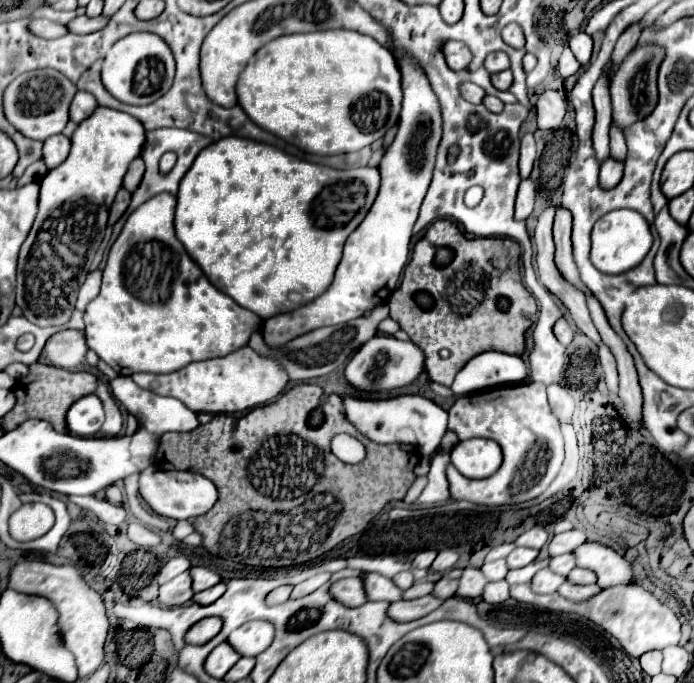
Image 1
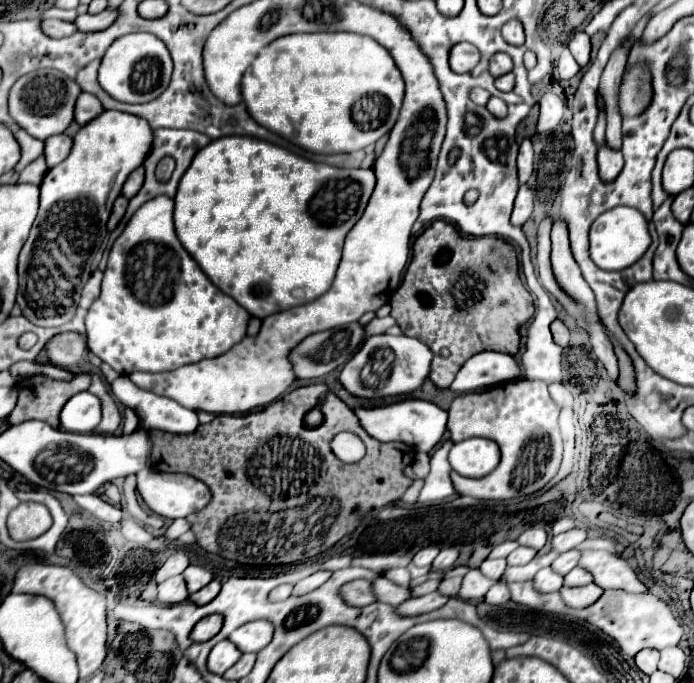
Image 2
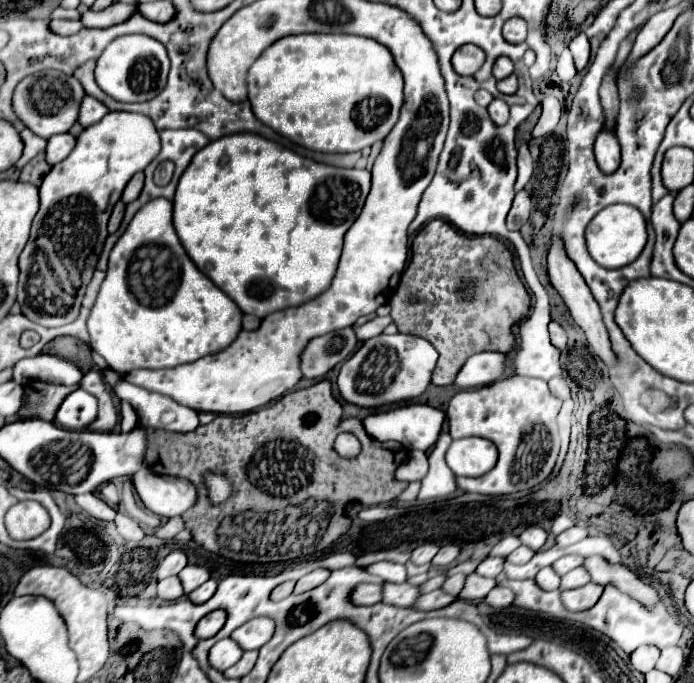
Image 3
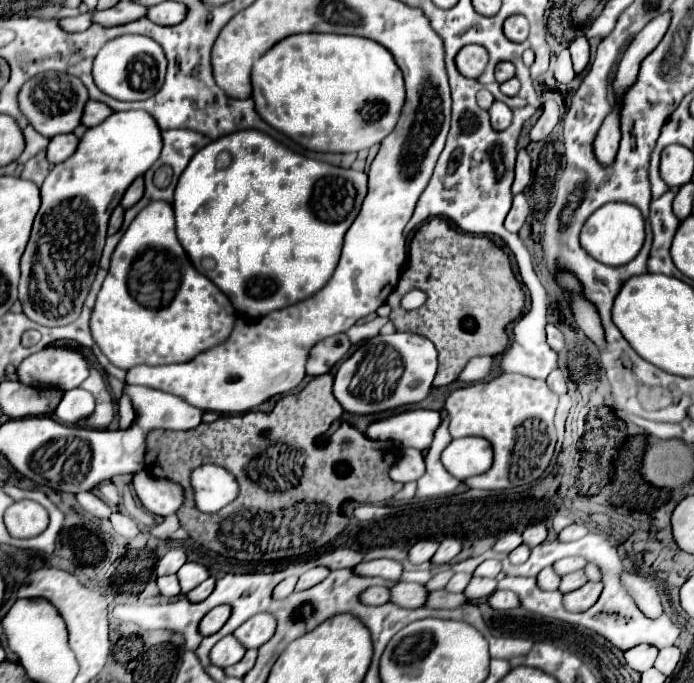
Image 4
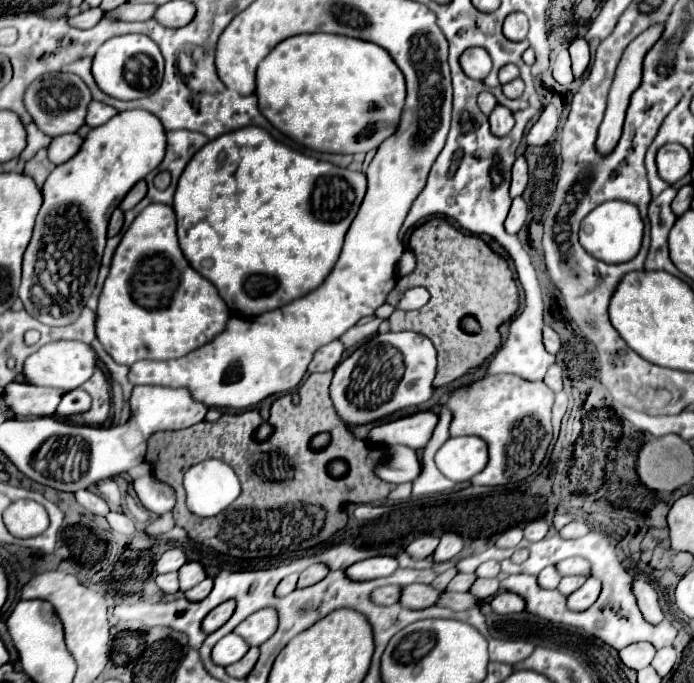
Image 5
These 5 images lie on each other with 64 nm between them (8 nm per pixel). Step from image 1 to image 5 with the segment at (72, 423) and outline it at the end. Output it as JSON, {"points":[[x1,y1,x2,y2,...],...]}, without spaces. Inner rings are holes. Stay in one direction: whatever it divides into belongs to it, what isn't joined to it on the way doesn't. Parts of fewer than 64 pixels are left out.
{"points":[[82,388,70,390,62,396,62,402,58,404,56,416,58,418,70,418,74,414,84,414,90,410,90,404,92,404,92,398,88,392,84,392]]}

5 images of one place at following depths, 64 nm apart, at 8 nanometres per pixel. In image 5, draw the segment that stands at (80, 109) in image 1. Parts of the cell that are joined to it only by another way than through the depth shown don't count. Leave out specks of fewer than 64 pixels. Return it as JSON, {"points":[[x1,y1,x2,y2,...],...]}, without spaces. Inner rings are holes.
{"points":[[92,100,90,106,88,106,88,114,86,114,86,124,90,128,96,128,96,126,102,126,104,122,108,122,114,114,118,114,116,108,108,106,108,104,102,104,102,102,96,102]]}

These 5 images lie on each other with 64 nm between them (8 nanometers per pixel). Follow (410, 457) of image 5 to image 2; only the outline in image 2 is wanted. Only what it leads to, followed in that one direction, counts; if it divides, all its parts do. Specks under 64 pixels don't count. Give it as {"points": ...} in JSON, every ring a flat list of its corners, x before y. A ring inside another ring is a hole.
{"points":[[418,452,418,454,416,454,416,460,414,460,414,464,406,468,406,476,414,478,414,480,416,480,416,478,426,478,428,470,430,470,430,466,428,466,428,454,424,454,424,452]]}

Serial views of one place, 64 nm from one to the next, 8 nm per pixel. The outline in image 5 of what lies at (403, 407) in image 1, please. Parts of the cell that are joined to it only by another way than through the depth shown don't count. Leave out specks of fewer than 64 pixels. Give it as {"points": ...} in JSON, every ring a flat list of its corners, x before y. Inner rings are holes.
{"points":[[424,410,410,416,402,416,392,422,376,424,370,430,368,440,378,444,390,444,390,446,404,444,414,450,422,450,428,444,436,424,438,424,438,416,432,410]]}

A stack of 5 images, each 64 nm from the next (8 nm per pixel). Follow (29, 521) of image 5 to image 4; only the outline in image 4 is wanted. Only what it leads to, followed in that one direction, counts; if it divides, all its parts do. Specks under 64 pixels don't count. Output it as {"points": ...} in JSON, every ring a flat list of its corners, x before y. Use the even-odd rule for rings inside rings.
{"points":[[20,500,4,512,4,524,14,538,34,538,48,528,48,512,32,500]]}

